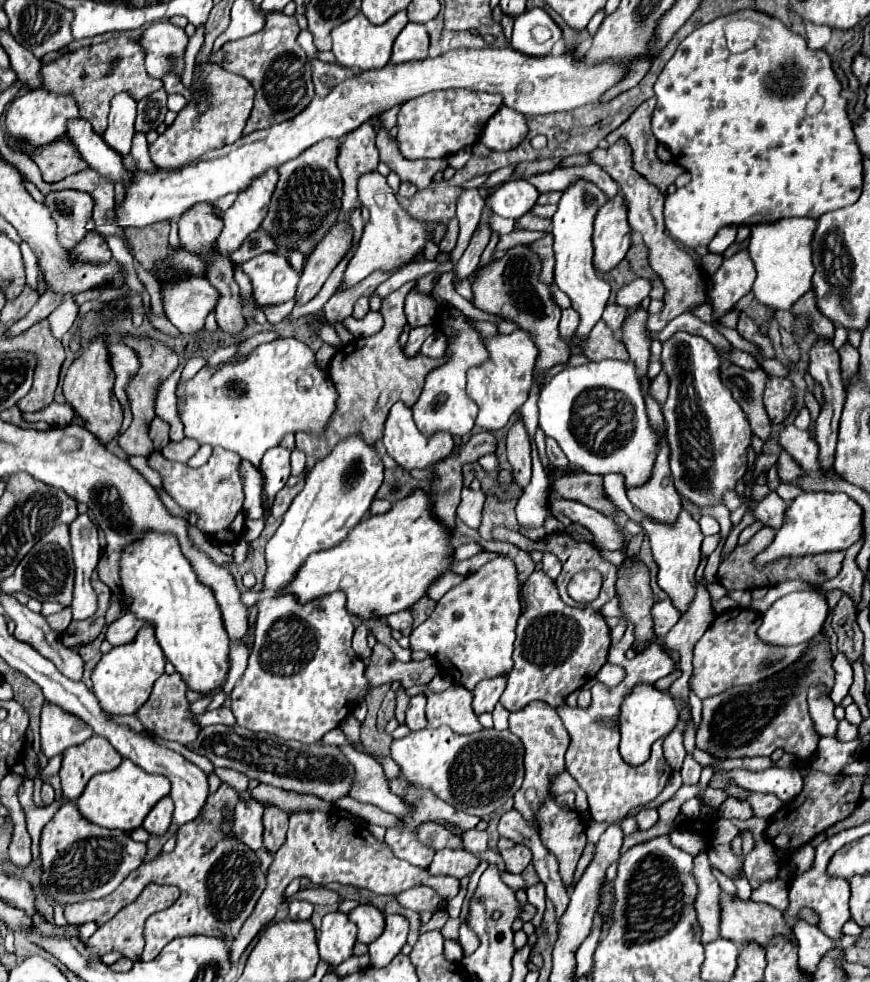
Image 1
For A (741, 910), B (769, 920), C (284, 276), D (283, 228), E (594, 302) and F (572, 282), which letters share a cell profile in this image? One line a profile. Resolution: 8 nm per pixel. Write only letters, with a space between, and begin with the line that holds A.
A B
C
D
E F

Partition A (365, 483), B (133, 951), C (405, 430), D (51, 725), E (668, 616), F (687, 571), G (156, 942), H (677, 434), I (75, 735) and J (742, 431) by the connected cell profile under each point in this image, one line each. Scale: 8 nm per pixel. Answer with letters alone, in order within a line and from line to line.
A
B
C
D I
E
F
G
H J

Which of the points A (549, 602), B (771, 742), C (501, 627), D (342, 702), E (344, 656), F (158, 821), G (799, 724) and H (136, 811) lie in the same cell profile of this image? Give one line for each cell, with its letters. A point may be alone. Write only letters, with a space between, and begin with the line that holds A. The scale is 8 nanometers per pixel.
A
B G
C
D E
F
H

